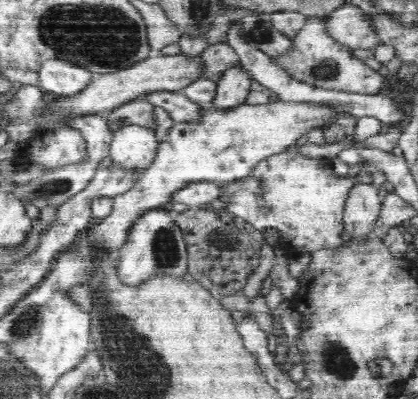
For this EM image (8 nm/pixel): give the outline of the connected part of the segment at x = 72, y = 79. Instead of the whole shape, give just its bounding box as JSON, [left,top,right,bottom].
[38,59,93,94]

